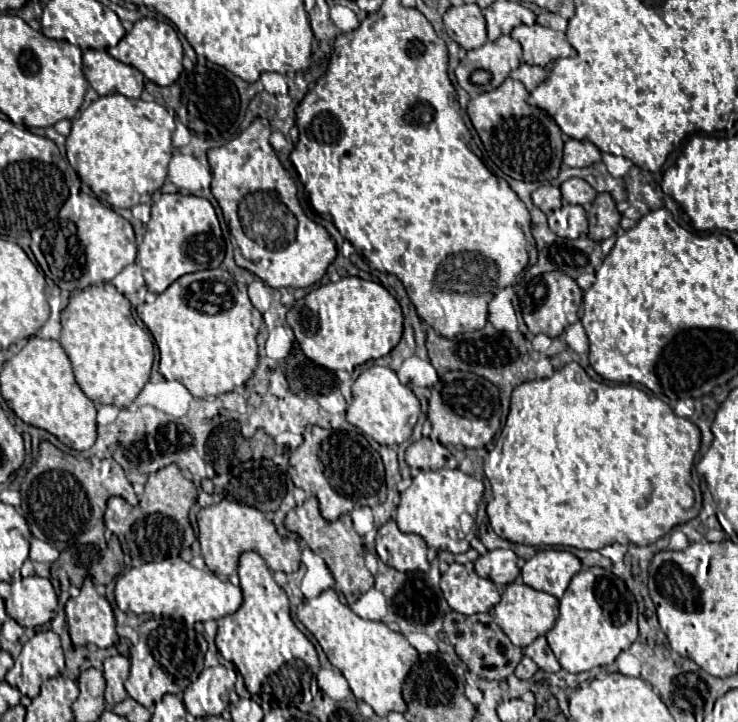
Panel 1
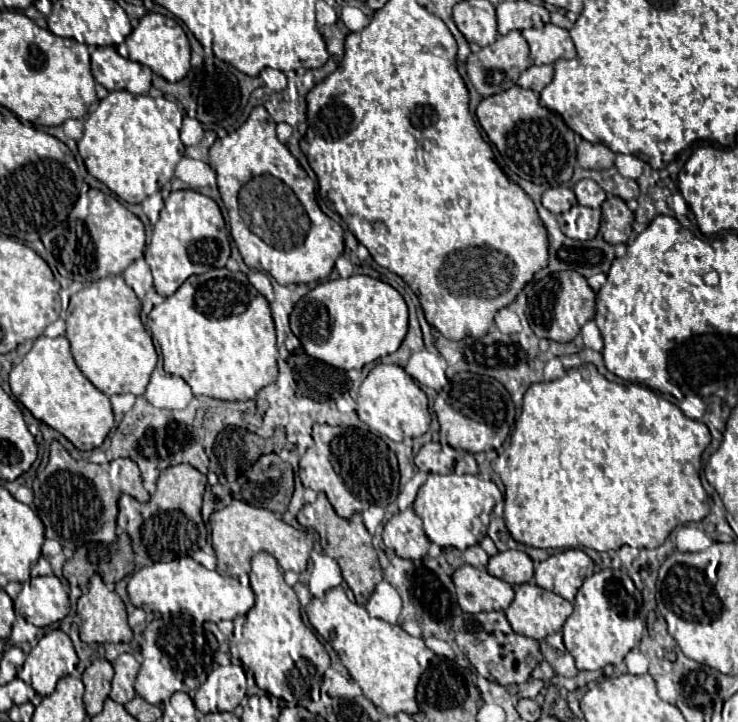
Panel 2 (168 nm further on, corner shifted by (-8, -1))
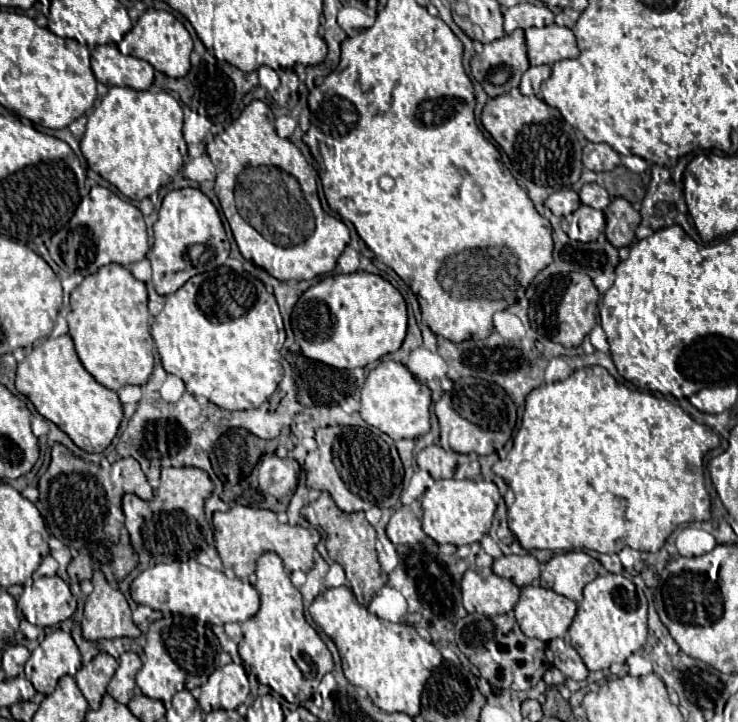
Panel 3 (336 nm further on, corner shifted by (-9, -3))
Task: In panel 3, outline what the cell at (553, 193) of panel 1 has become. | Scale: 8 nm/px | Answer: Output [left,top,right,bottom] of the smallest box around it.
[545,189,581,217]

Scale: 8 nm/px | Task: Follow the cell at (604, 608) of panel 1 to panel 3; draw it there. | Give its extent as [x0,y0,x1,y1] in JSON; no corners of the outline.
[569,575,647,671]

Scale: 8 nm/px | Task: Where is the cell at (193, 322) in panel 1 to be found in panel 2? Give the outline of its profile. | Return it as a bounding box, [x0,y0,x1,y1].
[146,267,278,401]

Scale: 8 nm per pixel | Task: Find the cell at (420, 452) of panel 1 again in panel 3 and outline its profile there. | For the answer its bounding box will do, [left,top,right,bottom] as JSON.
[417,445,455,479]

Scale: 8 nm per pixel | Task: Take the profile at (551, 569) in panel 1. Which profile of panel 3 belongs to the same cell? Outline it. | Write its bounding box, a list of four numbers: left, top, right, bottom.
[541,551,601,601]

